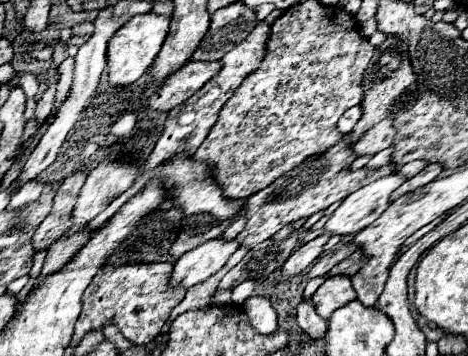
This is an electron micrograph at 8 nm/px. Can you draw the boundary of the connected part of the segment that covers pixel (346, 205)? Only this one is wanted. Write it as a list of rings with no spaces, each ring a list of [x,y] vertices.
[[[391,174],[349,194],[333,210],[327,224],[323,226],[323,232],[331,232],[331,236],[349,236],[361,232],[387,210],[391,192],[405,180],[405,176]]]

